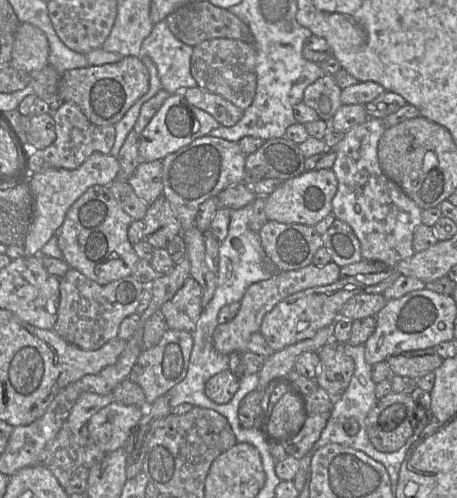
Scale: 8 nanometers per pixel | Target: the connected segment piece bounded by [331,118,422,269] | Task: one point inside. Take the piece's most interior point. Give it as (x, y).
(383, 218)

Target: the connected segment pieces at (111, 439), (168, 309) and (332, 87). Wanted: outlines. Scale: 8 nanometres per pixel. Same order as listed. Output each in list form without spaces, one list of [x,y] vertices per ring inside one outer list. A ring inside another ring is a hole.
[[[111,402],[88,422],[93,441],[105,452],[125,447],[133,428],[145,414],[145,408]]]
[[[189,277],[175,295],[160,309],[167,328],[193,332],[202,312],[202,289]]]
[[[323,74],[306,87],[303,102],[314,109],[319,118],[329,122],[343,105],[341,91],[342,89],[337,85],[332,75]]]

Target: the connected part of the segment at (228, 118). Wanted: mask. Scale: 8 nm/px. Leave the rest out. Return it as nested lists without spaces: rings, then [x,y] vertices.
[[[200,87],[188,88],[183,95],[191,105],[210,114],[221,126],[234,126],[243,117],[244,111],[233,103]]]

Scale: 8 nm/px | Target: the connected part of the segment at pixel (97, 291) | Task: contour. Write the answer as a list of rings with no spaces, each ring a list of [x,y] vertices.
[[[70,268],[60,278],[60,302],[53,330],[67,342],[83,350],[97,350],[118,337],[121,322],[136,313],[146,286],[149,285],[142,284],[133,275],[101,285]]]

